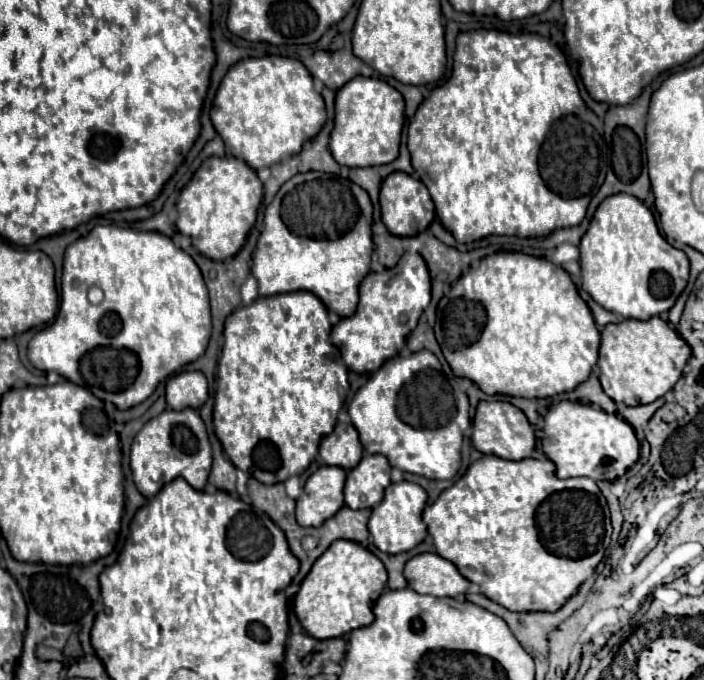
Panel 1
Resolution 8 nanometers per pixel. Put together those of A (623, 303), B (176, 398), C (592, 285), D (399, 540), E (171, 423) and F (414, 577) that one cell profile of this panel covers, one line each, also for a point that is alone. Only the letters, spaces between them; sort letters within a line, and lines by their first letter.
A C
B
D
E
F

